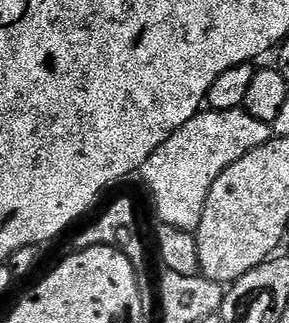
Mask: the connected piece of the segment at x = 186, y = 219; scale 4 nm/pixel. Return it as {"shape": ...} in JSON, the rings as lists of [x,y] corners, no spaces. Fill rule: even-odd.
{"shape":[[[242,109],[239,111],[201,110],[199,115],[186,121],[167,139],[156,152],[148,158],[142,168],[144,183],[152,194],[152,203],[156,206],[157,220],[166,225],[174,225],[183,231],[195,232],[202,221],[202,209],[210,189],[238,157],[246,157],[273,138],[273,128],[250,117]]]}

